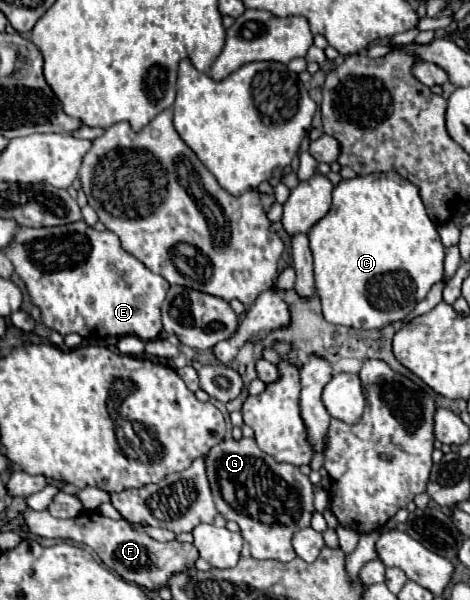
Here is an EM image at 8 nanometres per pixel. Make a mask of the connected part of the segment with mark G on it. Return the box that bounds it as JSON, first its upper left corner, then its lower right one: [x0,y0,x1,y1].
[207,439,313,562]

